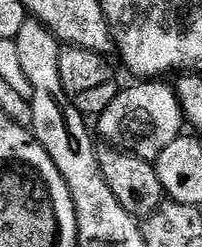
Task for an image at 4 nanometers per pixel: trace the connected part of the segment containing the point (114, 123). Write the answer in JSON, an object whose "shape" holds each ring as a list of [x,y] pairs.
{"shape":[[[140,81],[129,89],[121,90],[114,101],[98,116],[100,131],[107,142],[119,145],[125,151],[131,151],[139,159],[155,161],[155,159],[172,144],[181,138],[186,118],[180,99],[171,86],[164,81]]]}

